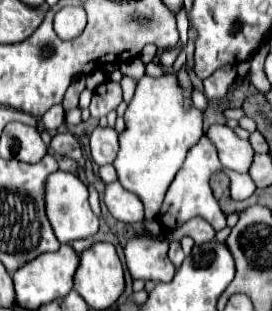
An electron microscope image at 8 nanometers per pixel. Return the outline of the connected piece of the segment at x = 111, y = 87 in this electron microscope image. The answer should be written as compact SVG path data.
M105 81L93 93L93 101L89 105L91 117L95 117L95 119L107 117L107 113L115 111L121 101L123 101L123 97L121 97L121 85L115 83L115 81Z

